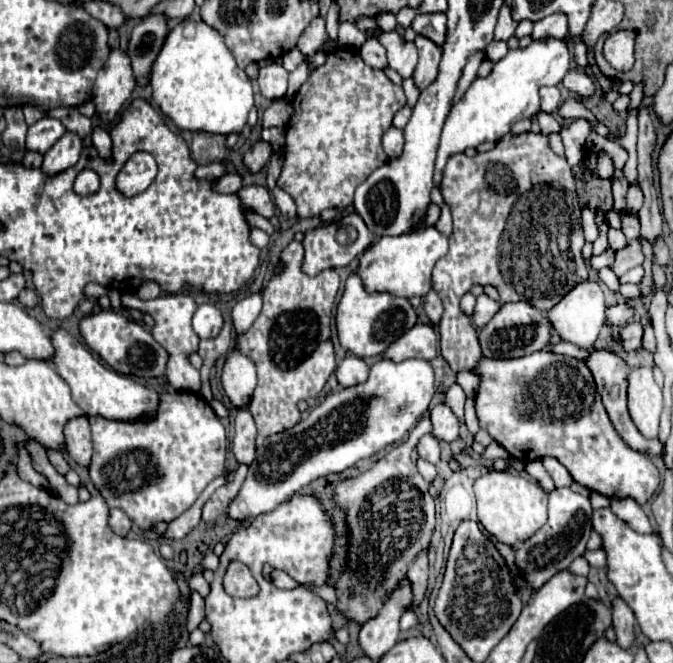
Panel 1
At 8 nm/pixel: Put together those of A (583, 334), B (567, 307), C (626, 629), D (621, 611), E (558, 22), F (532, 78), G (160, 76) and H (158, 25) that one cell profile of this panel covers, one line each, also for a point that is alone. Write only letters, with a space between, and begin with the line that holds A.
A B
C D
E
F
G
H

